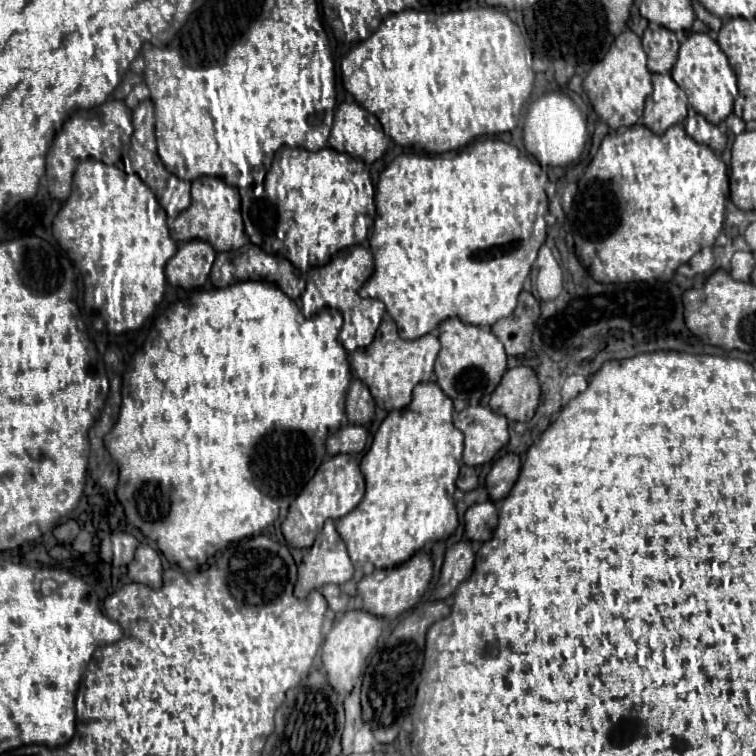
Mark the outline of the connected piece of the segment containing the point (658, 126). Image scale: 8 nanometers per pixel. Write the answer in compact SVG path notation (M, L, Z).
M652 74L654 92L646 100L644 124L654 134L664 134L670 126L684 122L688 114L688 100L684 90L666 74Z

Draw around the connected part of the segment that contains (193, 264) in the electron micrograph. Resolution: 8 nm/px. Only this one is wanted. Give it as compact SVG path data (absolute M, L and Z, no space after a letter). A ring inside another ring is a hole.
M204 240L186 242L166 264L166 280L180 288L200 288L210 276L216 250Z

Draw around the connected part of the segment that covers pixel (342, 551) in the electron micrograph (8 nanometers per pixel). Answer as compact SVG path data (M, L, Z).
M328 520L322 532L316 536L314 546L306 552L302 564L298 566L294 596L306 598L312 590L318 590L326 584L344 584L352 578L352 574L354 566L346 546L334 528L334 522Z

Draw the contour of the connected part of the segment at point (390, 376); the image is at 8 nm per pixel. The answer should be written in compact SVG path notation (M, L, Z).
M386 318L382 320L374 342L368 348L352 352L352 371L368 388L378 407L390 412L406 408L412 400L412 390L420 382L428 382L434 372L434 362L440 352L440 342L434 334L426 334L418 340L402 340L396 324Z

